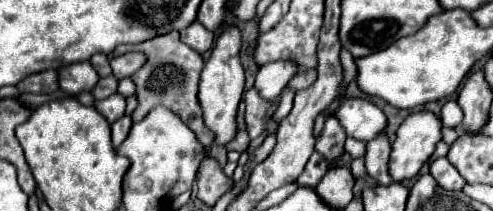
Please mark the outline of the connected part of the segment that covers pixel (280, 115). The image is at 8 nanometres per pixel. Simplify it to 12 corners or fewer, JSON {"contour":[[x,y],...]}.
{"contour":[[282,91],[274,121],[280,123],[292,109],[294,93]]}

